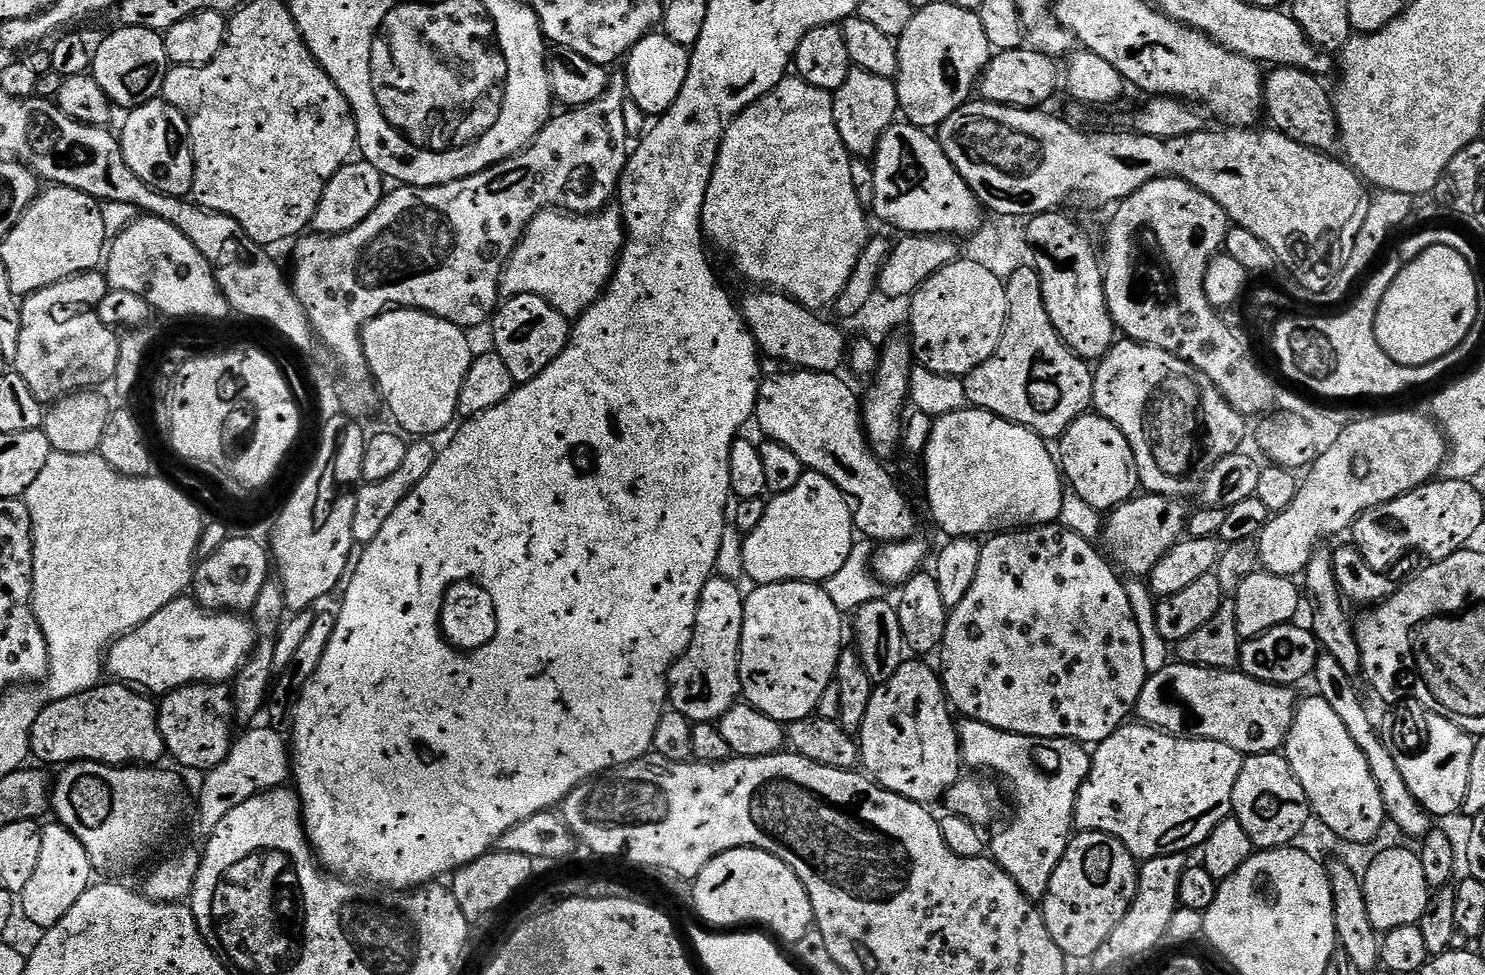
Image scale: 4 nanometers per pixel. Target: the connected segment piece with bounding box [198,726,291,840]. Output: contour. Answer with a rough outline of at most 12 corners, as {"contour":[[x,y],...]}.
{"contour":[[271,726],[233,741],[198,796],[198,834],[234,807],[283,787],[290,746]]}

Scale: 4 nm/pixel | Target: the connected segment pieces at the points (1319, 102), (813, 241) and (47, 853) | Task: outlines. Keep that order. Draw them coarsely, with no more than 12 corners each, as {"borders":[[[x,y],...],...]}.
{"borders":[[[1297,68],[1264,77],[1271,127],[1315,152],[1340,139],[1333,97]],[[785,78],[724,131],[700,215],[820,310],[870,239],[832,96]],[[45,823],[42,855],[18,894],[30,923],[53,928],[94,869],[63,824]]]}

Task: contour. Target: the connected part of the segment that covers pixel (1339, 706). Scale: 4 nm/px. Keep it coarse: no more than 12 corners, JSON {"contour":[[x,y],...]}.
{"contour":[[1338,658],[1316,660],[1315,691],[1338,713],[1408,838],[1433,817],[1417,802]]}

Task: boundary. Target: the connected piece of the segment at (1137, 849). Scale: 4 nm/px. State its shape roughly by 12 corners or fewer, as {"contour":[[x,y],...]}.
{"contour":[[1139,722],[1095,745],[1075,827],[1140,862],[1229,819],[1245,761]]}

